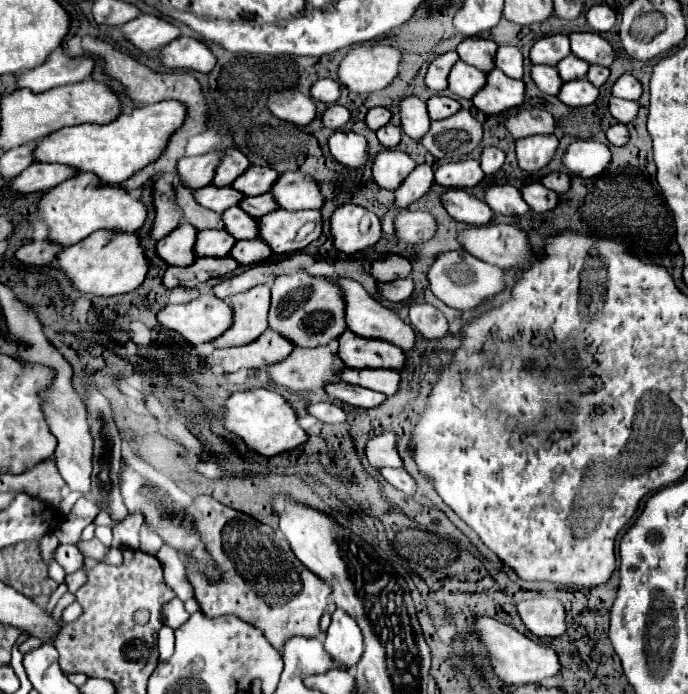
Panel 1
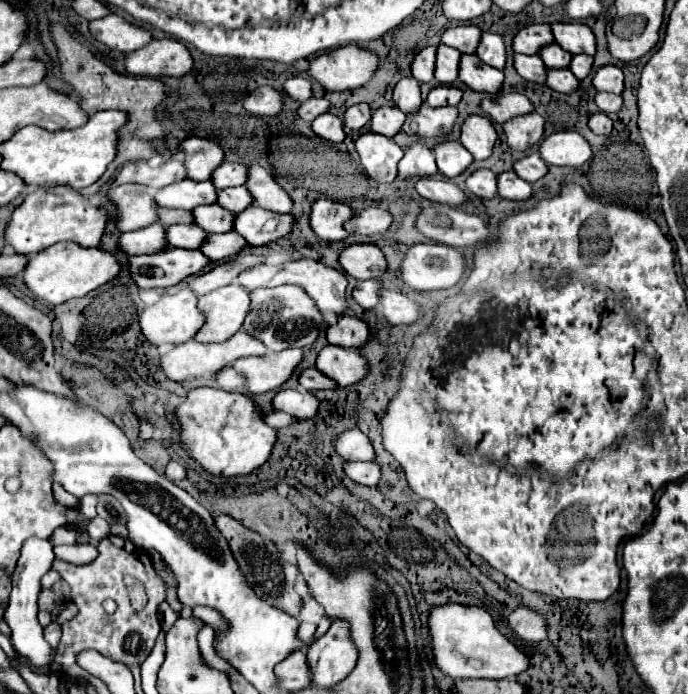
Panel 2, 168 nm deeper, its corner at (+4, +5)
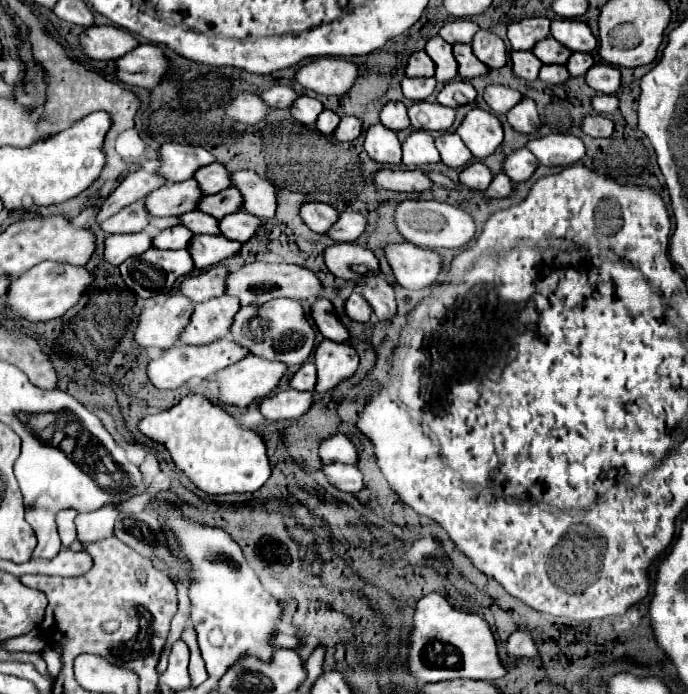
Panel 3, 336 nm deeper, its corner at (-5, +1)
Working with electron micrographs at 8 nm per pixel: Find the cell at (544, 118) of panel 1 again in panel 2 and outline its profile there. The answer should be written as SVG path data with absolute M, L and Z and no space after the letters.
M495 93L495 95L489 95L481 101L481 107L483 107L485 115L489 115L497 123L505 123L511 117L525 115L525 113L533 111L531 101L521 93L507 93L507 95Z

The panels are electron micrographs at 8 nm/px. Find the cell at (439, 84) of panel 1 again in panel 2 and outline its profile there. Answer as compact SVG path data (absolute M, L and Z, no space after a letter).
M425 47L411 61L411 75L417 81L431 81L435 71L435 47Z

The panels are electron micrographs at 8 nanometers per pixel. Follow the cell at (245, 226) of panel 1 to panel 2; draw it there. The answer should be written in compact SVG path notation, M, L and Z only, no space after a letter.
M217 203L207 205L207 207L195 207L195 225L199 225L203 231L209 233L229 233L233 231L233 219L235 215L229 211L223 211Z

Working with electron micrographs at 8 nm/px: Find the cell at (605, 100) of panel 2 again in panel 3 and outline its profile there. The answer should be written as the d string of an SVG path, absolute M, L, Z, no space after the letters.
M596 95L592 99L592 107L604 115L612 115L614 111L618 111L618 105L620 105L620 99L616 95Z

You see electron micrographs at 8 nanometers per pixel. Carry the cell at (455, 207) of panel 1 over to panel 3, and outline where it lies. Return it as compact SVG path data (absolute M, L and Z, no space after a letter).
M384 169L374 175L374 181L378 189L386 189L386 191L410 193L410 191L426 191L432 187L432 181L420 169L398 169L398 171Z

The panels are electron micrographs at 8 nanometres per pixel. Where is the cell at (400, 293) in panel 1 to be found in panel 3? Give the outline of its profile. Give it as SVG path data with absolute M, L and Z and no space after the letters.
M352 293L346 301L346 313L354 321L370 321L372 307L360 293Z

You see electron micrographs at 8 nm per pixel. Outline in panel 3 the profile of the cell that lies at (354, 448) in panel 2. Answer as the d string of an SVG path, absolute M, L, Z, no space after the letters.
M338 433L320 443L320 457L324 463L356 463L358 461L358 449L348 439L348 435Z

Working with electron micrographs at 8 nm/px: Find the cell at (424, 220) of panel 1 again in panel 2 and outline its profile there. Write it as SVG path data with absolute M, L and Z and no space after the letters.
M367 207L363 211L355 213L355 219L347 221L347 231L359 233L359 235L375 235L389 229L393 217L379 209L379 207Z

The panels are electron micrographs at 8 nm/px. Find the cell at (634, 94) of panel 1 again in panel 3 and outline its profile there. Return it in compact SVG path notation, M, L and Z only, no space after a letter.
M594 65L584 75L586 83L600 93L618 93L622 87L622 75L616 67L610 65Z

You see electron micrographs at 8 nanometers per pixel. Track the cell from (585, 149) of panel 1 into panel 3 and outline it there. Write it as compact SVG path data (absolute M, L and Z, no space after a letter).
M556 133L532 139L526 145L536 159L542 165L554 165L554 167L568 167L572 163L578 163L586 155L586 147L580 137L570 133Z

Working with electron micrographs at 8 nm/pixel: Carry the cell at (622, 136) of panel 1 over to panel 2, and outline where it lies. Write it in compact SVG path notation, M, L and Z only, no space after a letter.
M593 113L589 117L589 127L595 135L609 135L613 129L613 121L605 113Z

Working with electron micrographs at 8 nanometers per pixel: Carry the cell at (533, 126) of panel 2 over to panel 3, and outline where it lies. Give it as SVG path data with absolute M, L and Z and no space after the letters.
M524 99L524 103L518 103L514 111L508 111L508 123L514 131L522 135L536 135L540 131L540 115L536 111L536 103L532 99Z

